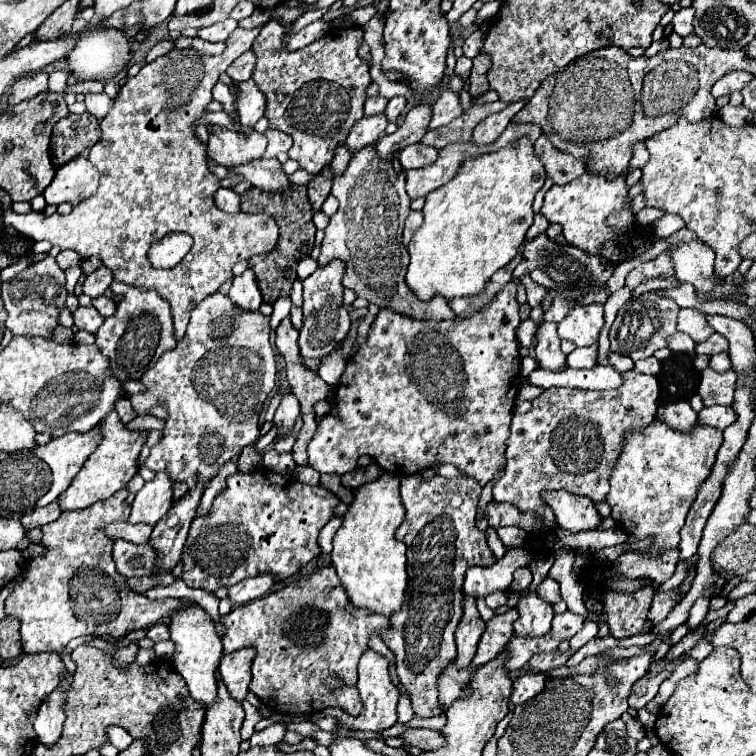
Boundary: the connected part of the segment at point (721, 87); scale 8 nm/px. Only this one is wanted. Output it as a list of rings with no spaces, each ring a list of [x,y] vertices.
[[[741,70],[729,72],[729,74],[725,74],[723,78],[719,78],[719,80],[713,84],[711,94],[713,94],[715,98],[727,96],[727,94],[731,94],[731,92],[741,90],[743,86],[747,86],[747,84],[751,82],[751,78],[753,78],[753,76],[751,76],[749,72],[741,72]]]

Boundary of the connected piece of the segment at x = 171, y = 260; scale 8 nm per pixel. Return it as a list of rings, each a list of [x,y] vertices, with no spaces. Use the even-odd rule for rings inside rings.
[[[171,234],[155,242],[149,248],[147,256],[149,256],[149,262],[157,268],[173,268],[177,262],[185,258],[191,246],[193,246],[193,238],[189,234]]]

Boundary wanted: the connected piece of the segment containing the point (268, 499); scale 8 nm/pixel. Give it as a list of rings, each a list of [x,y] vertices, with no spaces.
[[[235,472],[227,480],[227,488],[213,500],[211,510],[205,516],[197,516],[189,528],[189,536],[183,552],[183,574],[181,580],[189,588],[203,588],[207,592],[215,592],[221,586],[233,586],[245,578],[261,576],[269,572],[275,582],[283,582],[289,576],[297,574],[301,566],[309,564],[313,558],[321,554],[317,544],[317,536],[321,528],[331,520],[333,508],[339,504],[339,498],[321,488],[303,484],[299,480],[285,478],[275,472]]]

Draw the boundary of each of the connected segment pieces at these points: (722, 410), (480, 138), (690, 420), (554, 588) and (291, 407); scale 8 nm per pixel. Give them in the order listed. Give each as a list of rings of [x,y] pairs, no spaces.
[[[711,406],[711,408],[703,408],[699,412],[699,420],[705,426],[713,426],[717,430],[725,430],[729,424],[735,422],[735,410],[729,406]]]
[[[521,100],[521,102],[515,102],[515,104],[509,104],[505,110],[497,112],[497,114],[491,114],[489,118],[485,118],[483,122],[477,124],[477,128],[473,130],[473,142],[475,144],[491,144],[499,138],[499,134],[507,128],[507,124],[511,122],[511,118],[527,104],[527,100]]]
[[[677,400],[677,402],[659,402],[657,408],[657,418],[665,424],[669,424],[675,430],[689,432],[693,424],[697,422],[697,412],[689,406],[687,400]]]
[[[547,576],[547,578],[537,586],[537,594],[539,594],[543,600],[547,600],[547,602],[553,604],[557,598],[561,598],[561,594],[559,594],[559,582]]]
[[[285,392],[281,398],[281,404],[275,412],[275,418],[273,418],[273,424],[279,428],[277,438],[281,438],[283,434],[287,434],[293,428],[297,416],[299,416],[299,402],[291,392]]]

